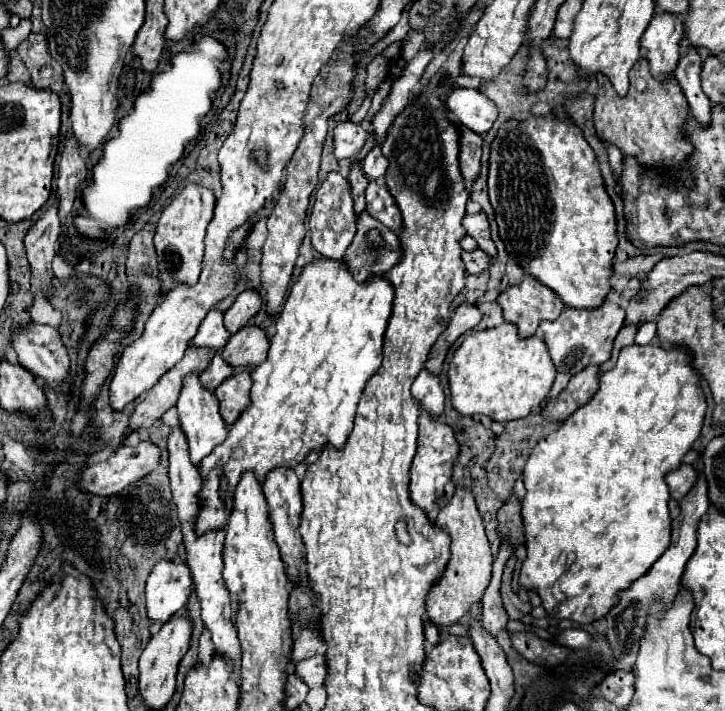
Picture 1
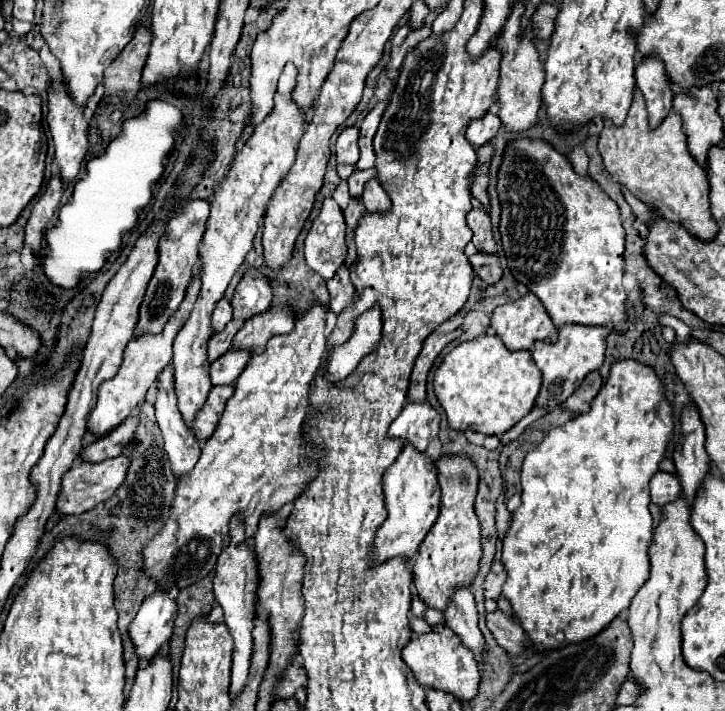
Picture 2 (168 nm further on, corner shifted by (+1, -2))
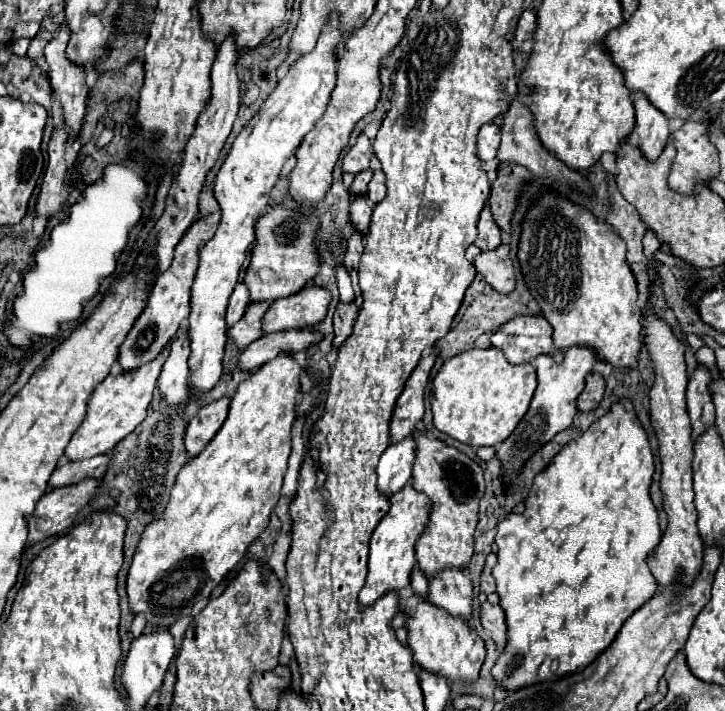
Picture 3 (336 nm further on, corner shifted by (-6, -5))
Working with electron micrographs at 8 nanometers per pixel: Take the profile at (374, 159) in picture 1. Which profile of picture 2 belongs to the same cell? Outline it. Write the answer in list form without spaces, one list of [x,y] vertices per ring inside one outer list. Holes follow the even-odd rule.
[[[355,169],[355,171],[353,171],[353,175],[347,179],[351,197],[361,197],[363,185],[365,185],[369,179],[373,179],[373,177],[377,177],[377,171],[375,171],[375,169],[365,169],[365,171]]]

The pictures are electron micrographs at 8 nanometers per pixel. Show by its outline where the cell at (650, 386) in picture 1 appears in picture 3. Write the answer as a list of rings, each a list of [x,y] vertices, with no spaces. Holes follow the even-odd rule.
[[[622,400],[620,404],[612,406],[612,410],[606,416],[596,420],[580,438],[576,438],[572,444],[564,446],[560,450],[560,454],[556,454],[552,464],[536,476],[534,486],[526,498],[524,514],[522,516],[510,514],[506,520],[502,520],[498,524],[498,534],[496,534],[498,564],[494,566],[492,574],[496,580],[496,592],[500,596],[500,606],[504,608],[504,616],[508,622],[508,646],[506,646],[502,658],[510,658],[510,660],[496,660],[496,664],[492,668],[496,686],[512,692],[512,690],[518,690],[520,686],[528,686],[532,682],[548,682],[552,678],[552,662],[556,662],[556,666],[558,666],[558,678],[584,670],[584,666],[594,662],[598,658],[598,654],[604,652],[612,644],[612,640],[616,638],[616,634],[622,628],[622,624],[626,622],[626,618],[630,618],[630,614],[634,610],[638,610],[644,602],[648,602],[656,594],[656,590],[658,590],[656,578],[652,576],[648,562],[646,562],[662,538],[662,532],[658,528],[658,512],[648,496],[648,486],[652,482],[652,474],[654,474],[654,458],[652,458],[652,450],[650,450],[646,432],[634,414],[632,402]]]

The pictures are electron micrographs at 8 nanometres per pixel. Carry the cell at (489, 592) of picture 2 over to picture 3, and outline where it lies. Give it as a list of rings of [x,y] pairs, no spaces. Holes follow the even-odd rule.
[[[488,554],[486,564],[484,564],[484,570],[482,570],[482,576],[480,576],[480,590],[484,594],[490,594],[490,592],[496,590],[496,584],[494,584],[494,578],[492,578],[494,564],[496,564],[496,554]]]

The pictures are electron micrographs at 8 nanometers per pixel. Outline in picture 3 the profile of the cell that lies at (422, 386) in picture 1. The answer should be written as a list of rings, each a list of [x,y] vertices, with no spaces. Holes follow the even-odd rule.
[[[412,434],[402,442],[386,448],[376,468],[378,488],[384,496],[392,496],[408,484],[408,480],[412,478],[414,458],[416,458],[416,440]]]

